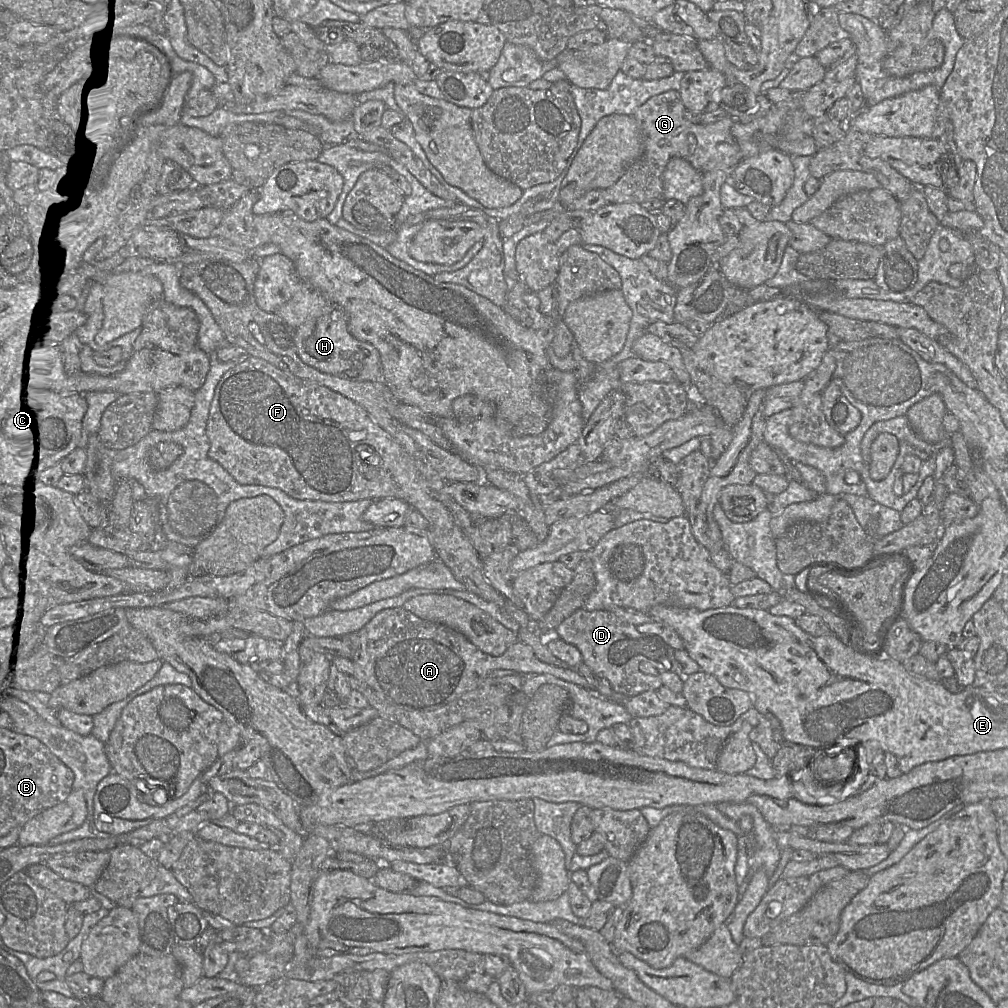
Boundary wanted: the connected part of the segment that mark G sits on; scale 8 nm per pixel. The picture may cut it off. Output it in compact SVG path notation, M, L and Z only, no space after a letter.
M669 90L648 99L638 107L632 115L639 123L644 137L644 152L642 156L633 162L619 178L619 180L607 189L609 204L615 203L639 203L644 204L649 200L665 200L662 176L670 159L678 157L688 161L696 170L705 173L715 169L727 172L732 170L743 159L736 139L731 133L735 120L727 116L711 124L692 123L685 118L686 108L681 100L679 91Z

